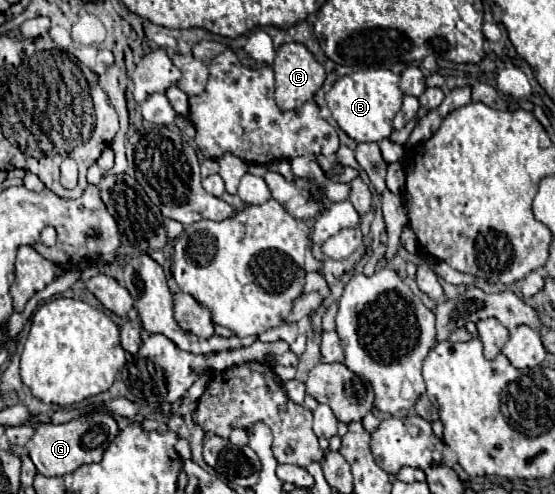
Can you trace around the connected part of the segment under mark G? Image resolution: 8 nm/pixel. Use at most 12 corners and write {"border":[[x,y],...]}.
{"border":[[104,412],[38,424],[26,444],[44,476],[102,460],[118,436]]}

